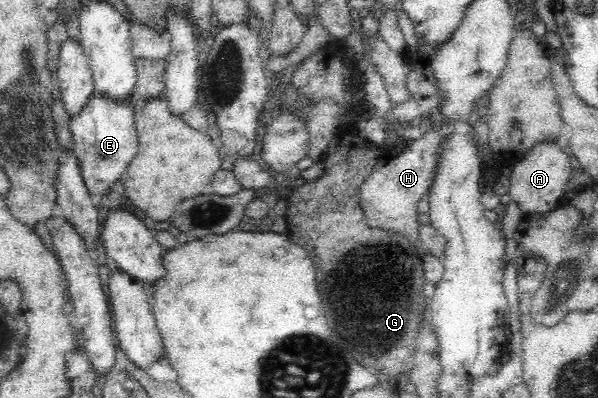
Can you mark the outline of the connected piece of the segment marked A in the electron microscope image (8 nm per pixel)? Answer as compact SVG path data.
M556 142L536 143L524 159L512 165L508 188L511 201L517 203L522 213L530 214L535 220L542 213L559 208L560 200L564 198L564 187L574 175L572 168L575 165L571 155L564 153Z

